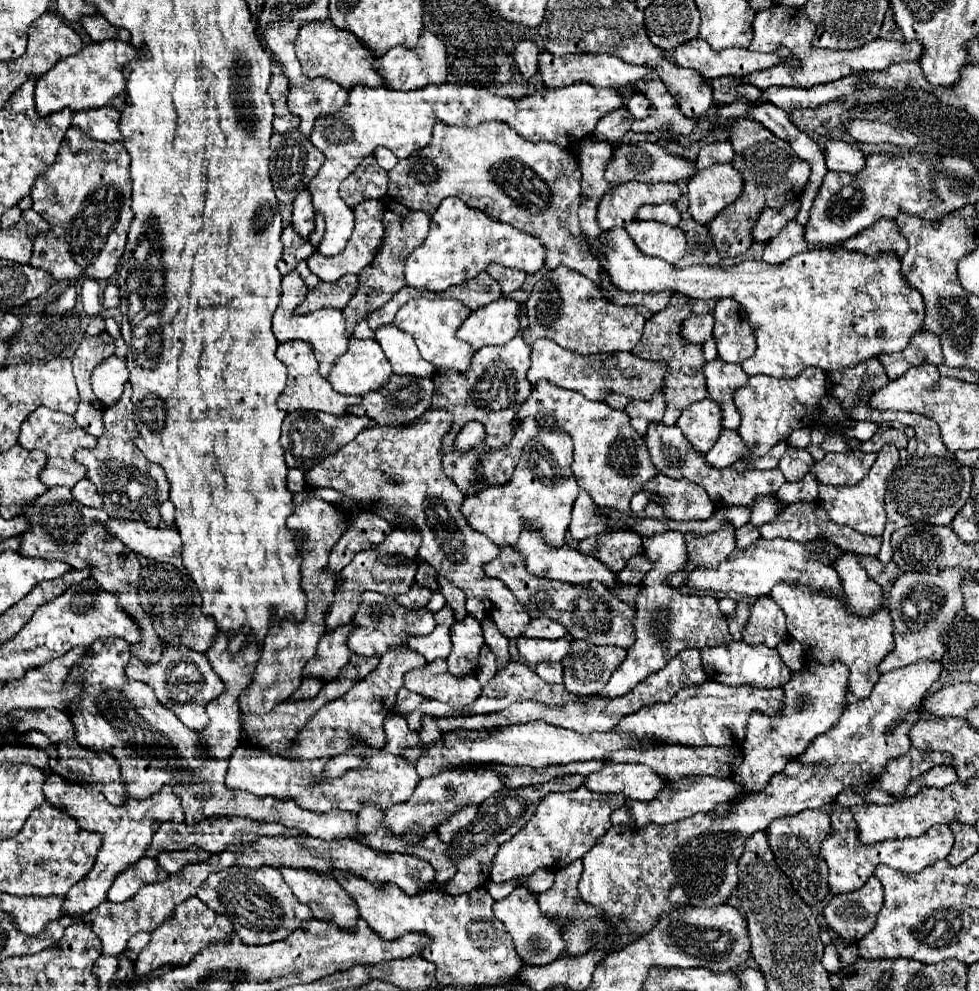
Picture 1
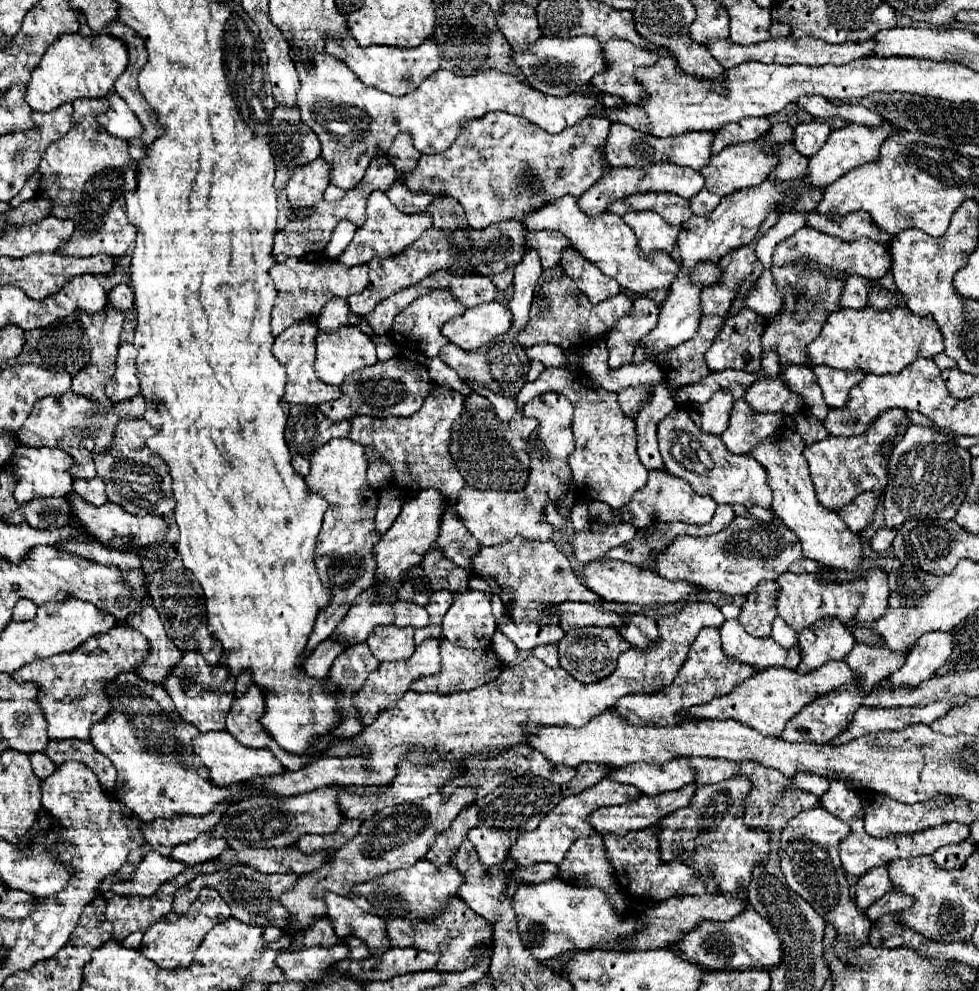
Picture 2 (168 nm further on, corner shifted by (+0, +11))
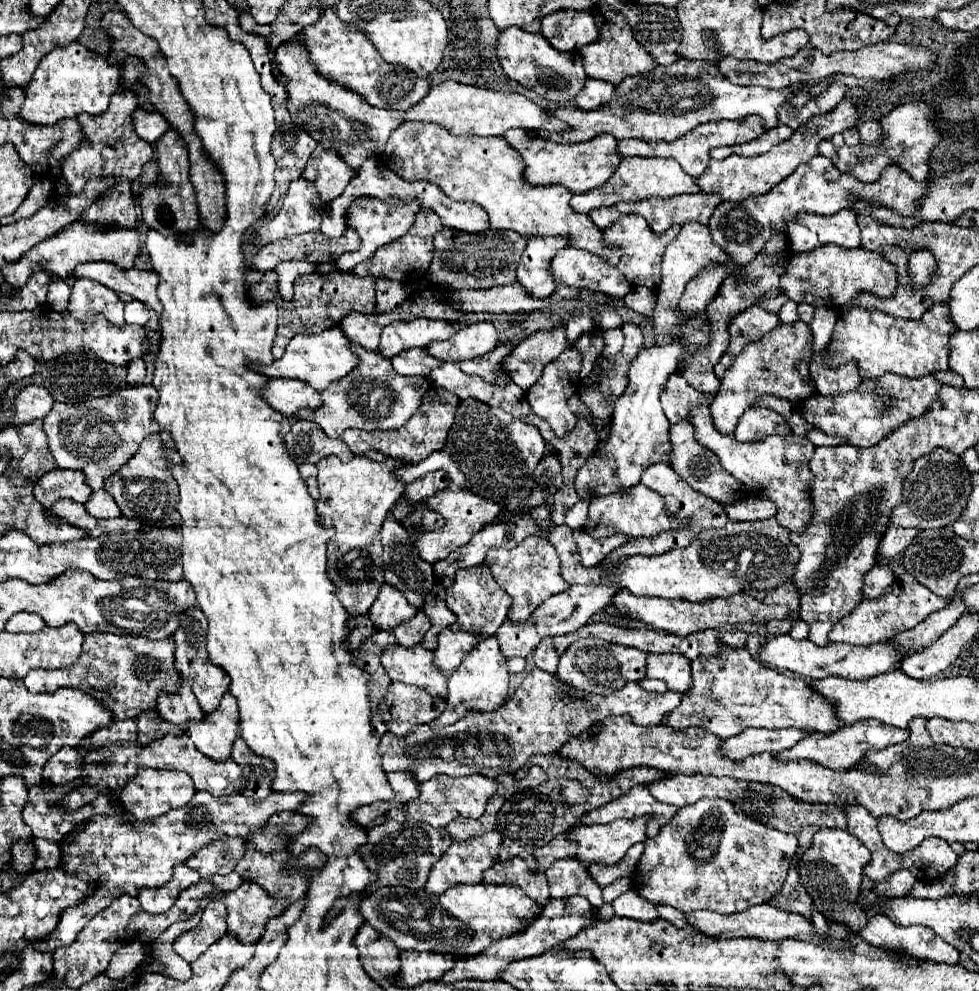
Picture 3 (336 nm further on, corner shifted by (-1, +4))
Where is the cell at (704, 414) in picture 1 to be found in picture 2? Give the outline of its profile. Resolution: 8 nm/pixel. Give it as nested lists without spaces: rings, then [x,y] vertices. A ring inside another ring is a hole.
[[[719,390],[705,404],[695,404],[689,408],[689,416],[705,432],[723,434],[729,424],[729,414],[733,408],[733,394],[729,390]]]

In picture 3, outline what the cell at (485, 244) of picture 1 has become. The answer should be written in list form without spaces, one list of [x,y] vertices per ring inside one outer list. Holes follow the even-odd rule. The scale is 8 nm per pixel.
[[[564,247],[554,255],[550,273],[556,285],[584,287],[614,297],[624,297],[632,287],[624,275],[616,267],[608,267],[602,257],[572,247]]]

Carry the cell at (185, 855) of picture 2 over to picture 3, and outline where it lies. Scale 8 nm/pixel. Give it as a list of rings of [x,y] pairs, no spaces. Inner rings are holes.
[[[240,837],[218,839],[202,847],[190,859],[186,859],[186,865],[190,869],[196,869],[200,877],[212,877],[216,873],[228,875],[230,871],[234,871],[244,851],[246,851],[246,843]]]

